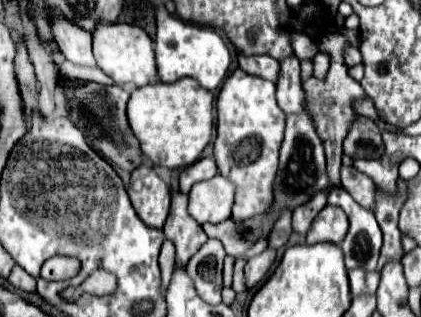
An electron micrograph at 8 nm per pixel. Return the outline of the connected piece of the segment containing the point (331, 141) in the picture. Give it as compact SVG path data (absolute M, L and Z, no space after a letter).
M326 34L320 42L320 50L322 52L328 52L332 56L332 64L330 64L330 70L324 78L310 78L306 80L302 86L306 90L306 106L310 108L310 112L314 114L316 118L316 130L324 142L324 148L326 148L326 160L328 160L328 176L338 184L340 182L340 168L342 168L342 140L346 136L346 132L349 132L352 122L356 119L358 114L352 110L352 102L358 98L358 96L364 96L364 90L362 86L350 78L348 74L348 68L344 64L344 58L342 58L342 50L344 46L348 46L348 40L342 36L342 34Z

